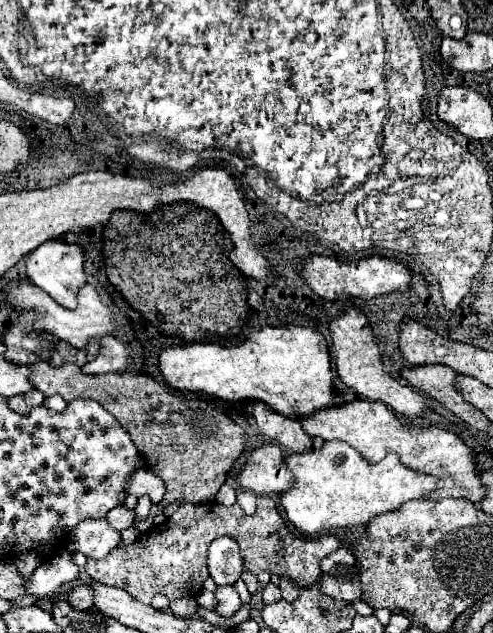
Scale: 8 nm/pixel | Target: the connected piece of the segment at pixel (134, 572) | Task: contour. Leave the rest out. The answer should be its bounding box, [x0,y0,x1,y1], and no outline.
[85,496,339,604]

